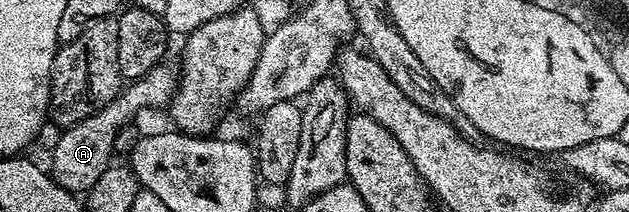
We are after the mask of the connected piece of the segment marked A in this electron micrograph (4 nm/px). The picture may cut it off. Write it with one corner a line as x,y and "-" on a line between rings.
159,62
154,68
150,68
150,72
146,72
146,76
125,85
110,104
61,133
64,135
57,140
56,147
52,150
52,167
50,166
51,176
59,186
77,196
91,190
94,184
98,184
98,176
102,176
102,172
113,165
115,140
120,130
124,126
133,125
137,121
135,118
143,110
152,110
155,106
167,107
171,103
176,88
180,85
180,72
170,62

